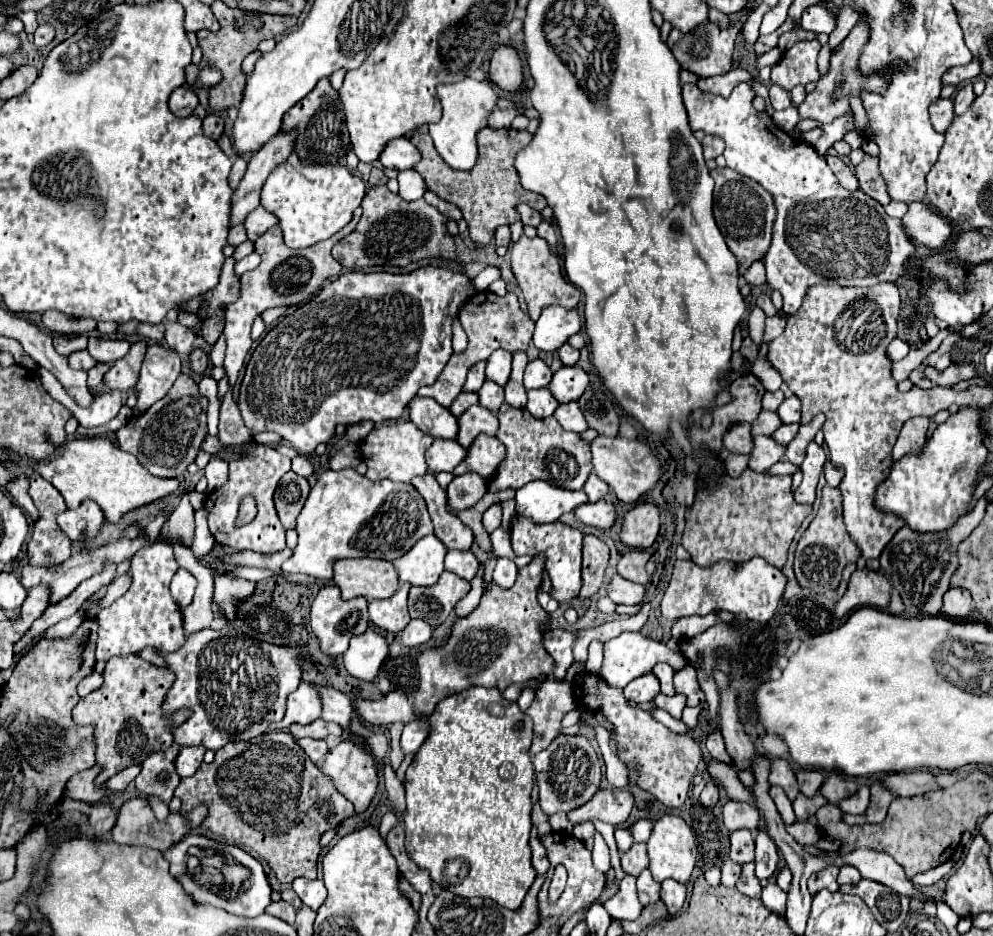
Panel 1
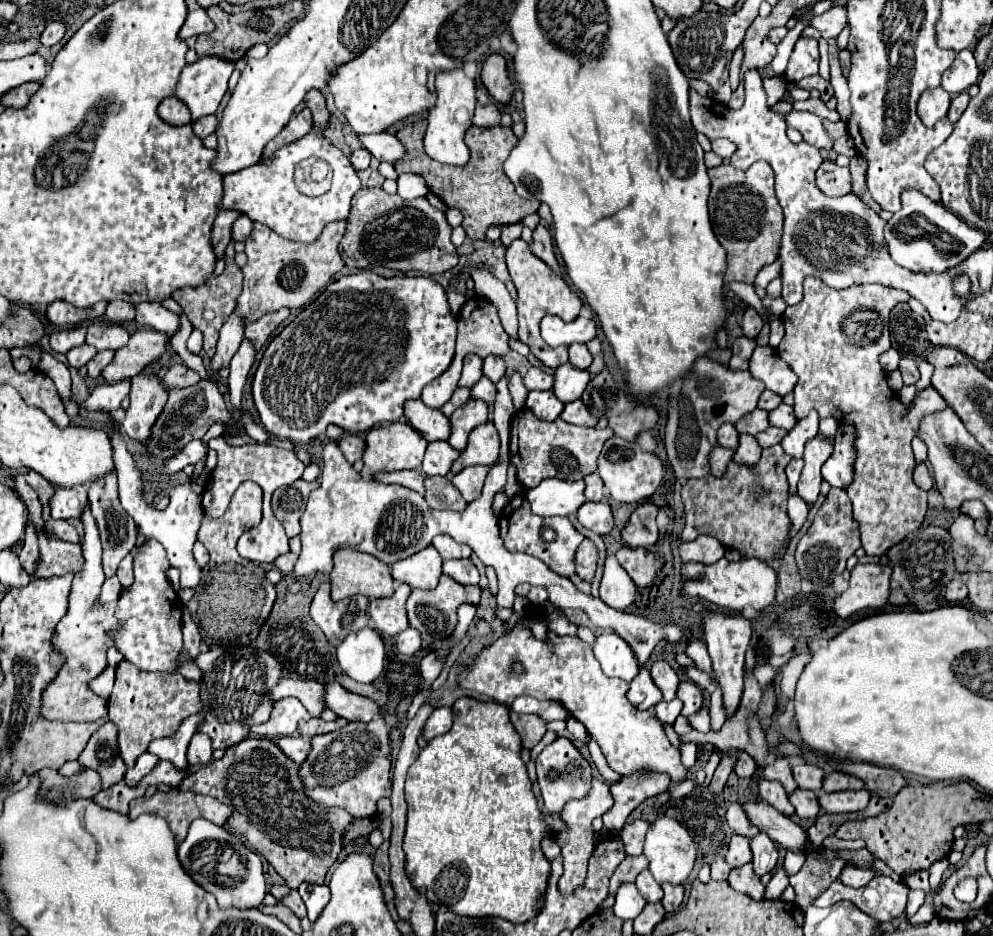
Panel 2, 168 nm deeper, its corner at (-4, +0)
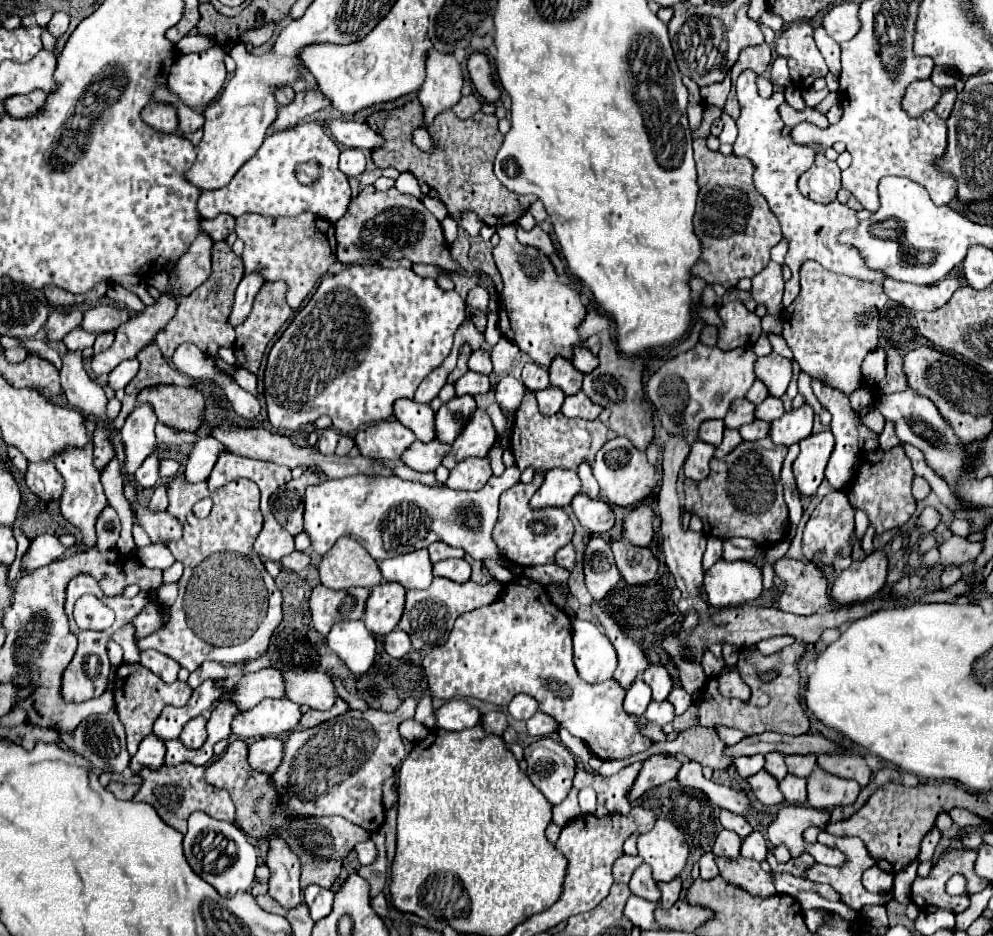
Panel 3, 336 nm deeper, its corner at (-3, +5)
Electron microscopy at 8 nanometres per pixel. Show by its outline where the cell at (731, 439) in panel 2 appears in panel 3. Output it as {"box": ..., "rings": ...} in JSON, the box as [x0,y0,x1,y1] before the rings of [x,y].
{"box":[699,420,725,446],"rings":[[[707,420],[705,424],[701,424],[699,428],[699,438],[703,442],[709,442],[713,446],[719,446],[721,440],[723,440],[723,430],[725,430],[725,424],[723,420]]]}

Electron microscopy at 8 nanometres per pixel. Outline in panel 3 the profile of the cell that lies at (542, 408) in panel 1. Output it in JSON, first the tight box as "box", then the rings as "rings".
{"box":[535,386,565,416],"rings":[[[549,386],[541,392],[535,392],[535,398],[537,398],[537,404],[539,404],[539,412],[545,414],[545,416],[553,416],[561,410],[563,406],[563,400],[565,400],[565,394],[555,388],[555,386]]]}

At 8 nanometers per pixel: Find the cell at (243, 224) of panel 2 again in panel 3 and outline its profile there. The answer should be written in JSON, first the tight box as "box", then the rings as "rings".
{"box":[201,216,235,242],"rings":[[[217,216],[213,220],[203,220],[201,222],[201,230],[209,232],[209,236],[219,242],[219,240],[227,240],[229,232],[235,230],[235,218],[233,216]]]}

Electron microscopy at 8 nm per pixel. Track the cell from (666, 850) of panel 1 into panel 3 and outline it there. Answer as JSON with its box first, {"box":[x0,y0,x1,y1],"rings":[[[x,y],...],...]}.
{"box":[637,820,689,882],"rings":[[[657,820],[653,830],[639,836],[637,848],[639,856],[651,866],[655,882],[677,878],[689,856],[689,844],[683,832],[669,820]]]}

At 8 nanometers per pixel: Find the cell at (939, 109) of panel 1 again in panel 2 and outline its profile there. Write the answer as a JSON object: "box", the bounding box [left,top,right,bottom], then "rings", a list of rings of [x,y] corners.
{"box":[918,87,950,127],"rings":[[[942,87],[926,89],[926,93],[922,93],[918,99],[918,117],[926,127],[930,127],[938,119],[946,117],[948,107],[950,107],[950,95]]]}

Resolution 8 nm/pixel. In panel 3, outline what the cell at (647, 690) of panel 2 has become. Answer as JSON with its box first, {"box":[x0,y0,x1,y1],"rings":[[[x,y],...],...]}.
{"box":[625,676,651,716],"rings":[[[641,676],[631,684],[631,688],[627,690],[627,698],[625,698],[625,710],[629,714],[637,714],[637,716],[643,716],[645,708],[649,706],[651,702],[651,692],[649,692],[649,686],[641,680]]]}

